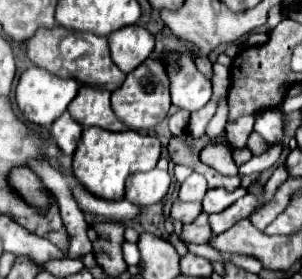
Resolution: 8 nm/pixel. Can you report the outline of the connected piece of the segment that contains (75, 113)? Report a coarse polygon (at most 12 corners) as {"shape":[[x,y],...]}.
{"shape":[[82,85],[68,105],[76,123],[126,131],[110,91]]}

